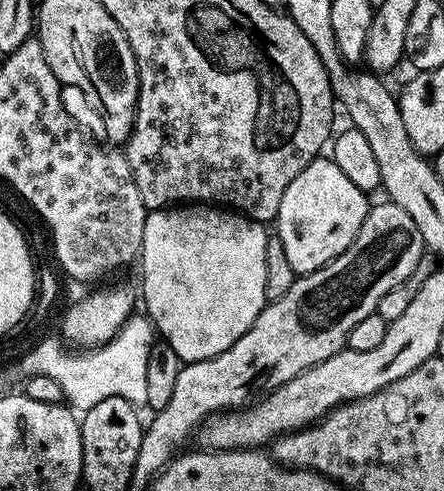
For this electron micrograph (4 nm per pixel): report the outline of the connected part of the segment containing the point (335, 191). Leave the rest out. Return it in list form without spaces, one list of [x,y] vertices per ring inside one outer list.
[[[333,158],[316,159],[308,166],[304,166],[304,170],[296,174],[296,178],[292,178],[288,190],[284,190],[284,198],[280,198],[276,234],[280,242],[284,242],[284,254],[287,255],[295,274],[320,270],[325,264],[332,262],[340,254],[344,254],[344,250],[348,250],[348,246],[356,238],[364,218],[372,207],[371,201],[366,200],[369,200],[367,193],[362,192],[360,186],[355,186],[349,180],[344,170],[336,166]]]

